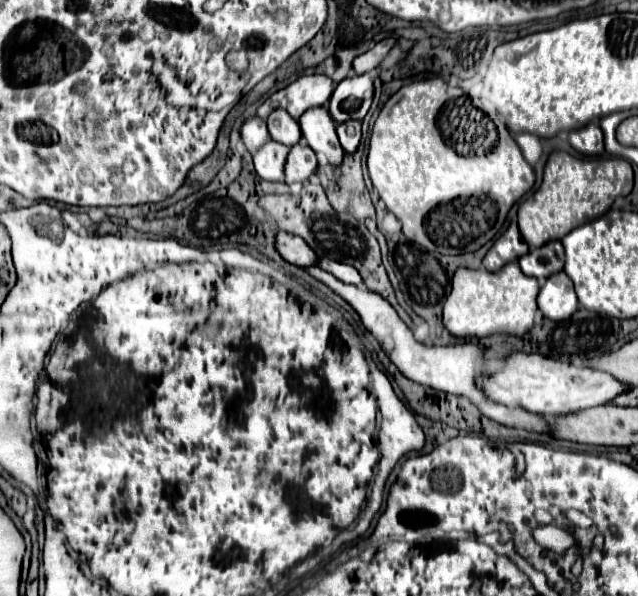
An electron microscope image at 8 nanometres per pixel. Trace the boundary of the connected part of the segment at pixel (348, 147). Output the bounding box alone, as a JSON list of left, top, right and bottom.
[337,121,361,153]

